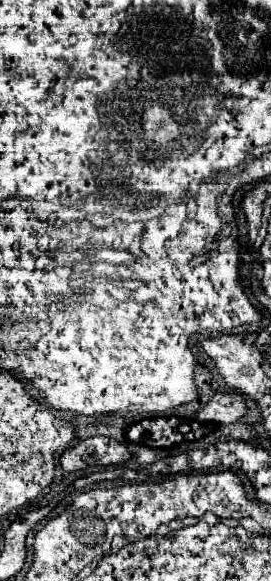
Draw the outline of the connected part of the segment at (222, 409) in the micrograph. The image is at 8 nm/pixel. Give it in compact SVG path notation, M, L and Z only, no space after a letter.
M231 390L227 392L217 392L211 396L211 400L199 408L199 420L201 422L221 422L221 424L231 424L239 420L245 414L245 404L239 392Z

